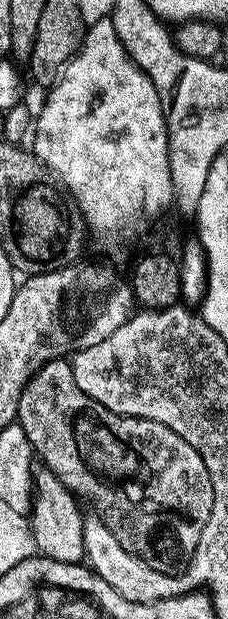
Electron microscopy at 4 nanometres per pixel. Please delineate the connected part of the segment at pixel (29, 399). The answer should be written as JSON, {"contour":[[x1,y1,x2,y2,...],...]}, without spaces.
{"contour":[[65,357,54,358,52,361,44,363,28,380,26,387,20,392,16,420,24,428,24,436,28,436,30,447,34,449,37,461,48,467,60,480,60,484,66,486,67,490,71,490,83,503,86,501,94,509,91,511,106,525,108,532,112,532,112,536,116,536,123,551,130,558,140,559,146,565,147,571,160,574,177,571,194,553,196,544,200,544,200,532,204,532,204,524,208,524,210,515,210,477,208,468,204,468,204,460,200,460,200,452,196,452,196,448,192,448,192,444,188,444,188,440,184,440,179,434,172,432,172,428,168,428,156,420,127,418,124,414,117,414,104,408,104,404,100,404,84,392,80,392,74,379,74,369]]}

